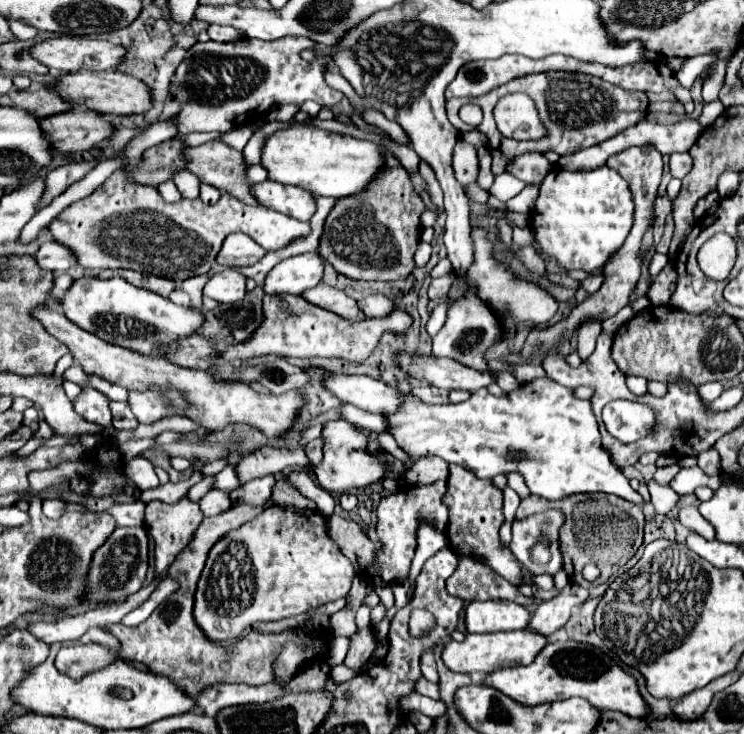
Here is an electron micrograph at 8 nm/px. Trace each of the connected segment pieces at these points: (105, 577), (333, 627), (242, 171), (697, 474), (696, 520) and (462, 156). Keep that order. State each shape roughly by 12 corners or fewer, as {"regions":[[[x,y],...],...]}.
{"regions":[[[116,528],[94,554],[90,604],[138,592],[146,528]],[[354,612],[330,616],[330,634],[348,636],[356,628]],[[222,140],[184,148],[200,182],[254,204],[242,152]],[[698,466],[682,468],[669,486],[692,494],[708,486],[718,490],[720,476],[706,476]],[[696,506],[681,509],[679,521],[707,540],[715,538],[713,526]],[[464,140],[454,148],[454,176],[462,186],[478,174],[476,148]]]}

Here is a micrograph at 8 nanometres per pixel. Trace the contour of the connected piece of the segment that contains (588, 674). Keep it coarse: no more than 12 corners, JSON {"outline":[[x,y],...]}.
{"outline":[[548,642],[482,686],[522,706],[578,696],[648,714],[636,680],[594,646]]}

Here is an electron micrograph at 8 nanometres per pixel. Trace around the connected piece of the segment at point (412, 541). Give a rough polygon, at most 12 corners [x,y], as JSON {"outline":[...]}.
{"outline":[[446,482],[382,498],[378,562],[408,574],[420,512],[444,532]]}

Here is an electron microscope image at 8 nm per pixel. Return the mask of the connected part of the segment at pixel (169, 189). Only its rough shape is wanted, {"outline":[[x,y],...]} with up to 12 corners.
{"outline":[[172,180],[158,184],[158,192],[166,202],[182,198]]}

